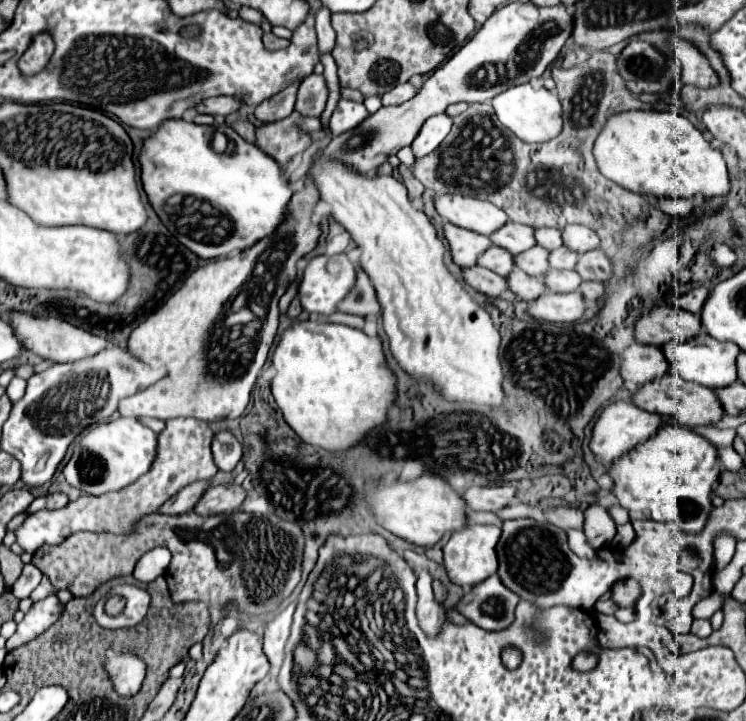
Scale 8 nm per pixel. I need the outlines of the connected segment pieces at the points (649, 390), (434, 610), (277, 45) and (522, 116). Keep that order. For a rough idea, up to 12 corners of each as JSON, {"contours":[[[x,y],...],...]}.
{"contours":[[[676,373],[646,383],[634,405],[682,427],[722,419],[712,389]],[[418,575],[418,621],[434,635],[446,609],[434,601],[432,577]],[[264,33],[262,41],[266,49],[282,49],[290,41]],[[532,83],[492,99],[500,123],[526,143],[562,129],[558,95]]]}

